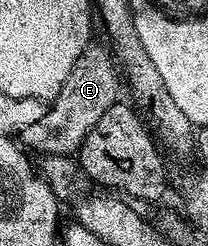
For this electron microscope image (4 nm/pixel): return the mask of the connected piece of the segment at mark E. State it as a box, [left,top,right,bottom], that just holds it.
[18,45,121,155]

